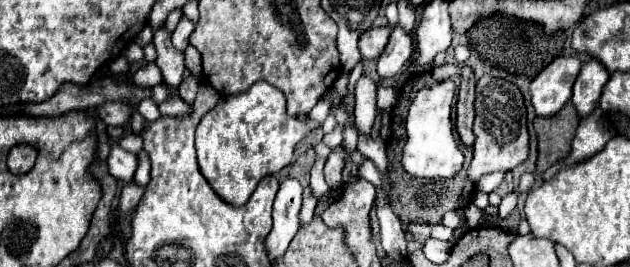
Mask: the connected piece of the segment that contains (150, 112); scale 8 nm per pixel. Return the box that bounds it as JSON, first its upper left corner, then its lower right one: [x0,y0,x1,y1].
[138,100,162,122]

